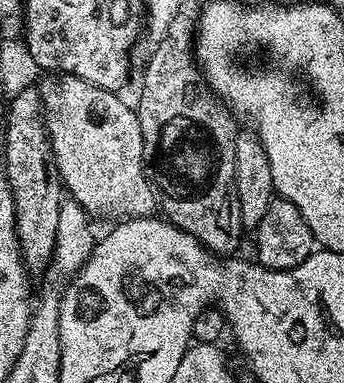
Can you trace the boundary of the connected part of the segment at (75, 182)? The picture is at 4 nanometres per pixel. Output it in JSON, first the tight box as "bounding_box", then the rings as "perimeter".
{"bounding_box":[38,73,158,221],"perimeter":[[[72,73],[45,77],[48,78],[38,85],[44,125],[51,141],[55,166],[58,167],[67,194],[92,217],[116,217],[112,219],[121,221],[130,217],[151,216],[158,207],[158,193],[148,180],[144,168],[141,124],[138,123],[135,108],[120,98],[115,90],[94,87]]]}

